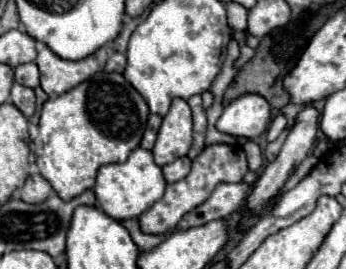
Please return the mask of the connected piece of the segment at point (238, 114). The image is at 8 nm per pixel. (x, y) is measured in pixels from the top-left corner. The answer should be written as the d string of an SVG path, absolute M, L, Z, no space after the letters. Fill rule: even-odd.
M247 93L231 101L217 121L217 129L233 135L255 139L267 131L271 123L269 103L255 93Z

